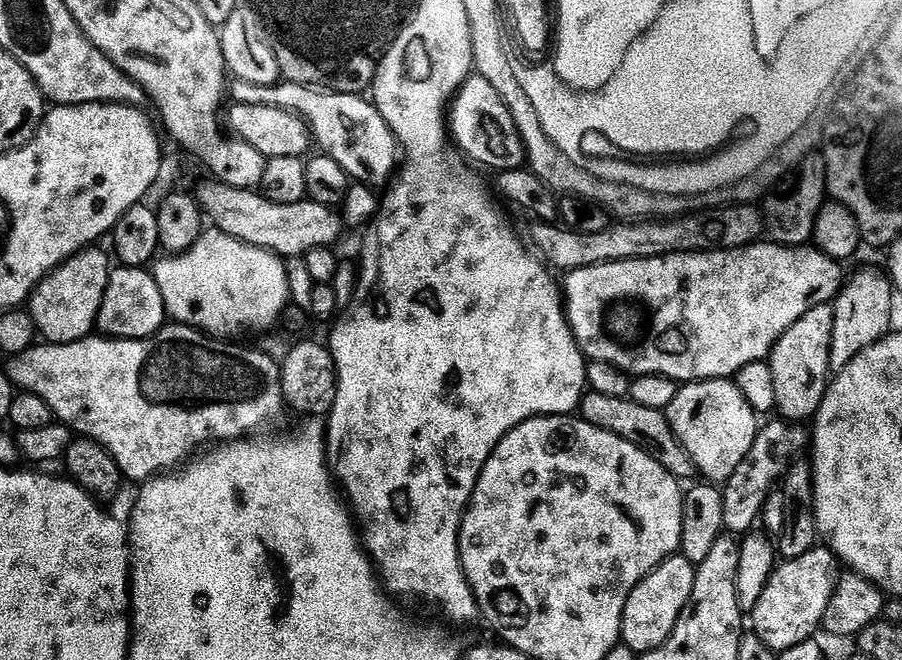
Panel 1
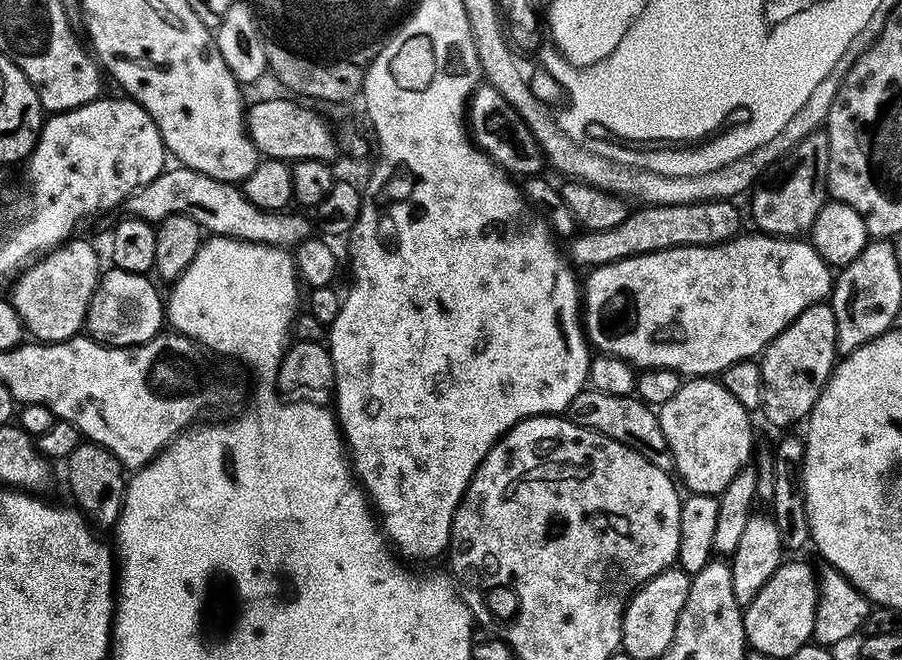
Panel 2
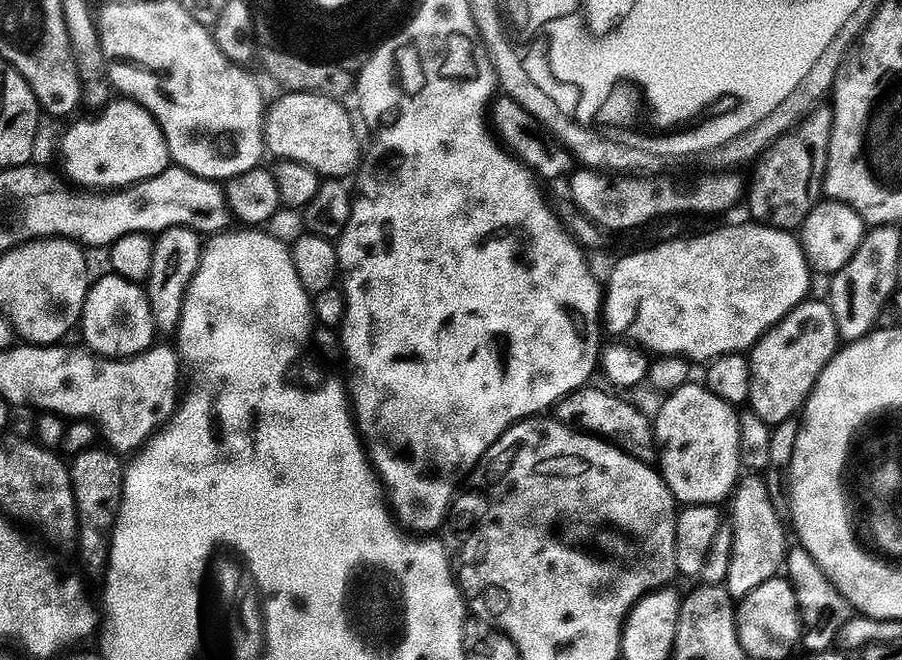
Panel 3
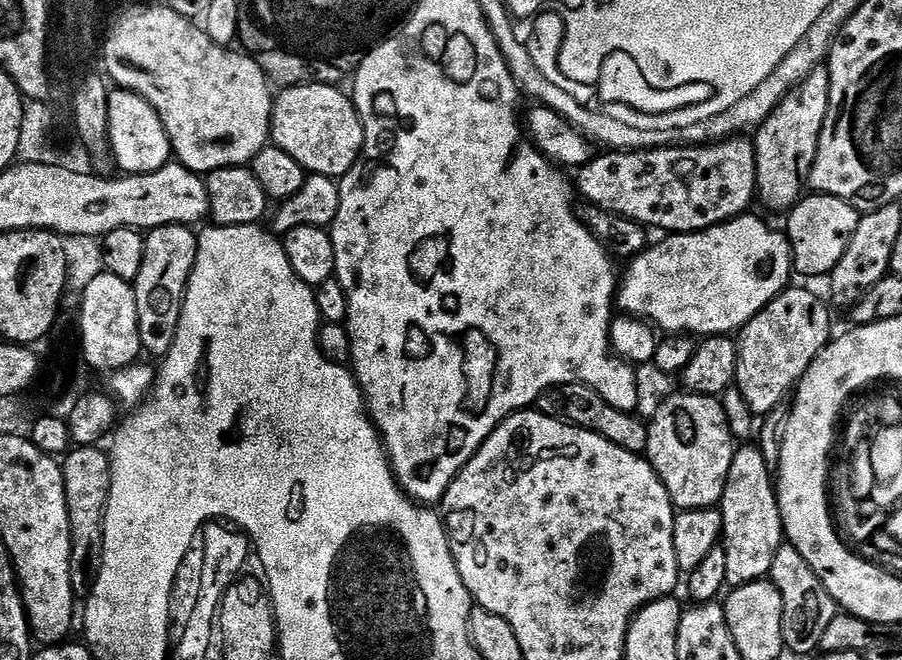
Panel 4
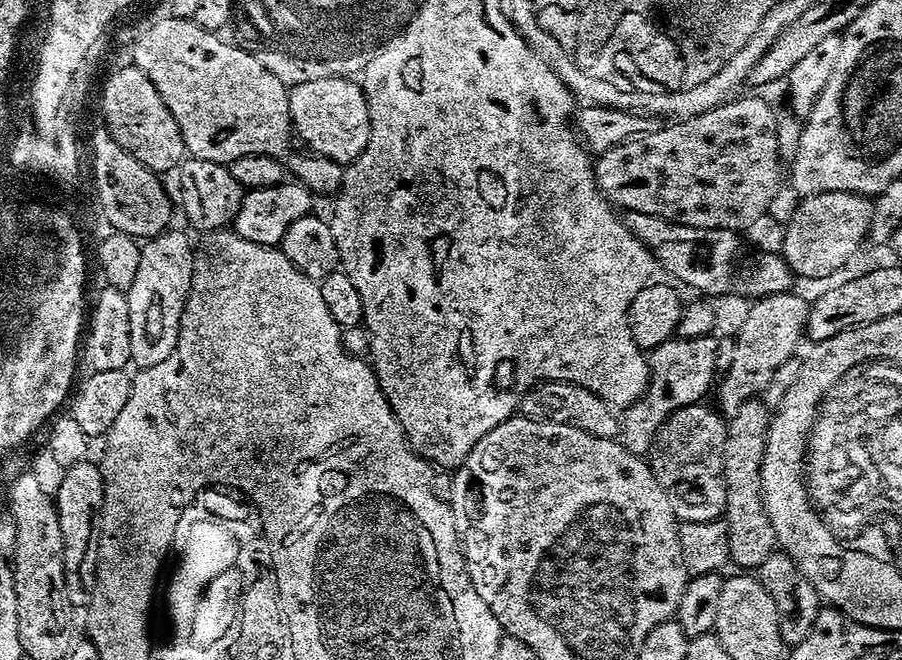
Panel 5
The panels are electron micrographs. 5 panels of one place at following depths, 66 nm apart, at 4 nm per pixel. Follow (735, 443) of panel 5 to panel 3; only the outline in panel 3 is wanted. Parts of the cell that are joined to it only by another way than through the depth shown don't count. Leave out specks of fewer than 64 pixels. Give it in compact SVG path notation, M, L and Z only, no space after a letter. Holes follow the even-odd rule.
M748 474L737 483L736 491L730 497L732 504L732 557L730 574L726 587L733 601L739 602L748 596L762 582L770 582L781 575L790 547L784 524L780 521L777 504L768 493L767 483L759 475Z

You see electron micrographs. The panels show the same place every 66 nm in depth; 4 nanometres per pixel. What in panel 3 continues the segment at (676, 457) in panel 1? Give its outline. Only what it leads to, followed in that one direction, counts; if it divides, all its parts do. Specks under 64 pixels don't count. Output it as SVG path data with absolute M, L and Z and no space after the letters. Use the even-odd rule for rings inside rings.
M585 386L565 396L554 409L555 419L568 428L576 429L577 432L586 432L589 436L607 440L614 447L630 454L630 458L638 458L638 462L655 465L658 460L658 449L653 417L647 416L642 409L635 408L630 401L623 400L620 397L623 395L615 391L603 392L600 388L592 387Z

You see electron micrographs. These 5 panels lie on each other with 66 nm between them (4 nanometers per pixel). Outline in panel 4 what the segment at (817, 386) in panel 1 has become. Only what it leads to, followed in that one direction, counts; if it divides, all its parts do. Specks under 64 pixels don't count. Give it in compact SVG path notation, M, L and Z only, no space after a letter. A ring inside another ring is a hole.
M795 286L781 292L752 319L738 336L734 384L754 417L764 418L775 413L779 409L776 407L784 399L785 401L789 399L790 393L799 385L810 365L816 361L820 351L830 343L833 336L832 316L828 313L827 306L814 293L807 292L804 288L795 288Z

